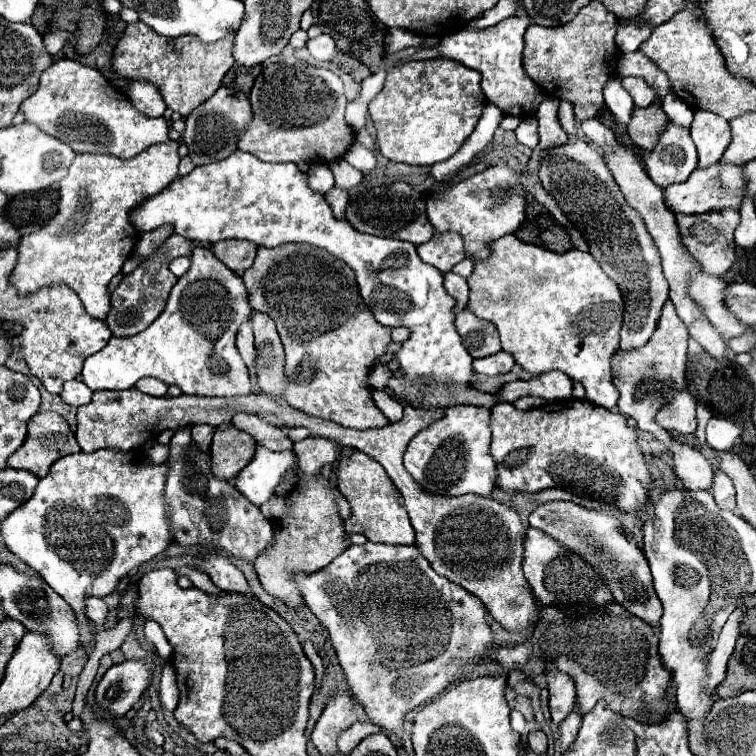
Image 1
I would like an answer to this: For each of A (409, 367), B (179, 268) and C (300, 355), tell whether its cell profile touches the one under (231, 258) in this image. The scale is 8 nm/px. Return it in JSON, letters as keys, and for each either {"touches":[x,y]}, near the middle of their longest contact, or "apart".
{"A":{"touches":[236,239]},"B":"apart","C":{"touches":[252,264]}}

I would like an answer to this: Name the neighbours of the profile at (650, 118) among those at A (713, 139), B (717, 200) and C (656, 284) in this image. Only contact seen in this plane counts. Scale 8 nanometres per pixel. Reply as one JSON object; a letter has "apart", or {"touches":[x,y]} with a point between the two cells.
{"A":"apart","B":"apart","C":"apart"}

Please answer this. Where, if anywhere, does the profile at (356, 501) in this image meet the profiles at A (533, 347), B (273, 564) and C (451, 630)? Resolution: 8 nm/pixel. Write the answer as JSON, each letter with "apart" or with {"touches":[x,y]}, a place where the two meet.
{"A":"apart","B":{"touches":[344,528]},"C":{"touches":[390,543]}}

